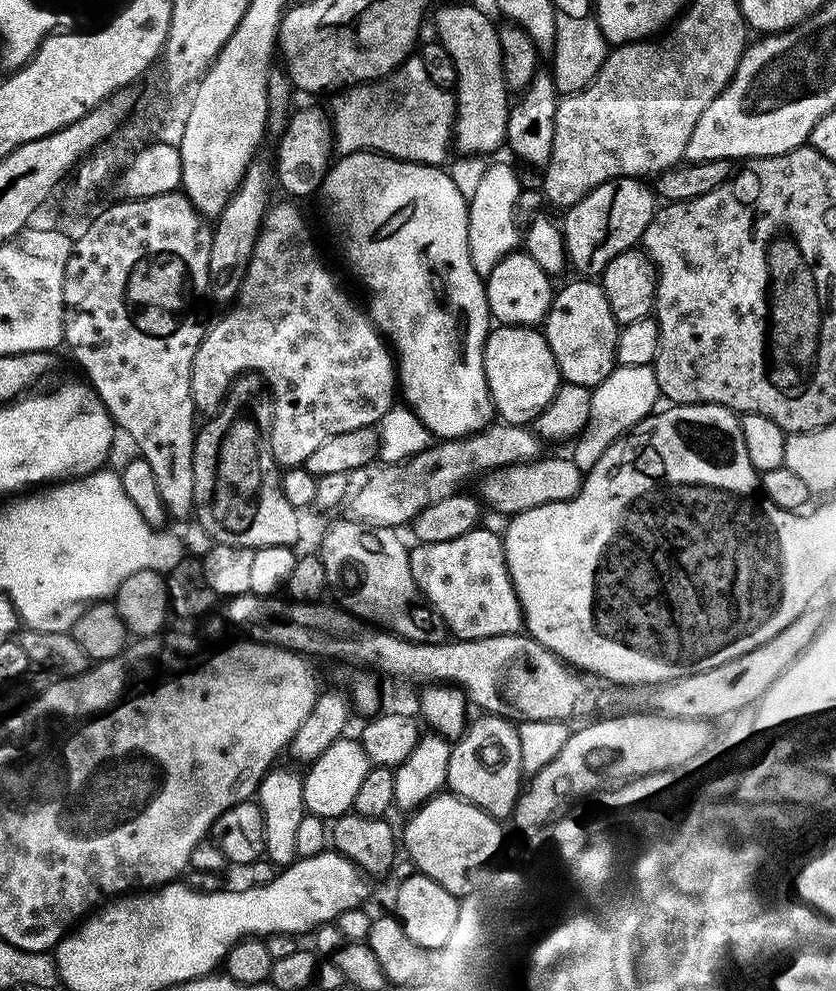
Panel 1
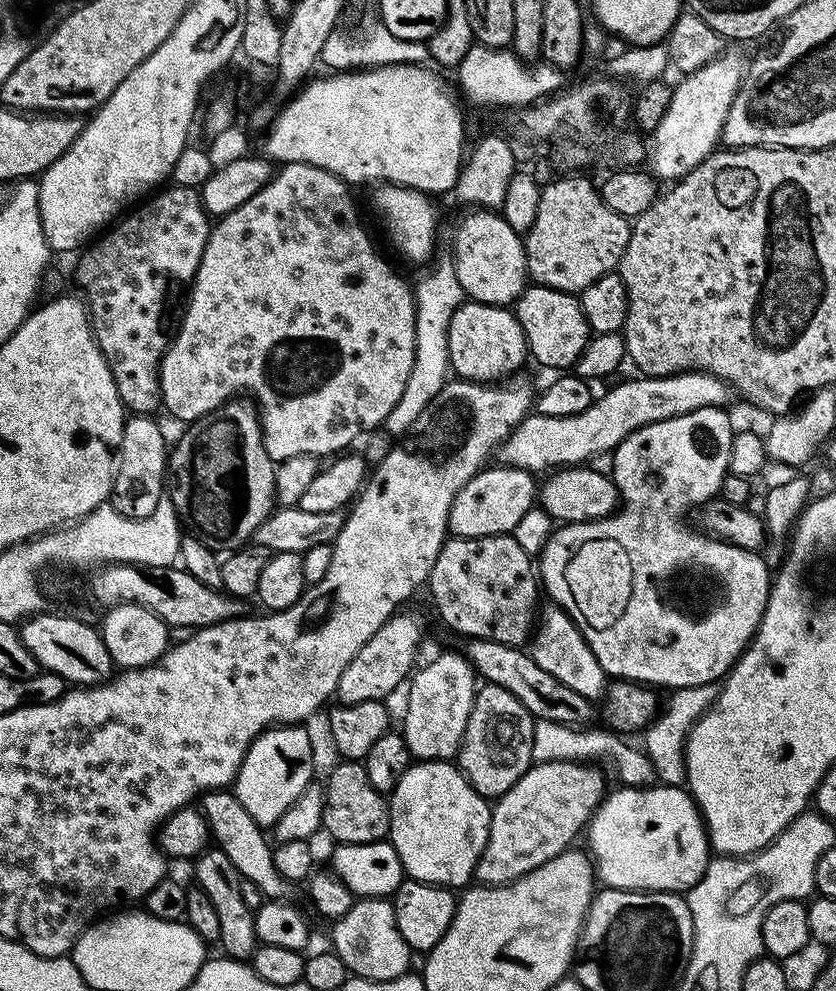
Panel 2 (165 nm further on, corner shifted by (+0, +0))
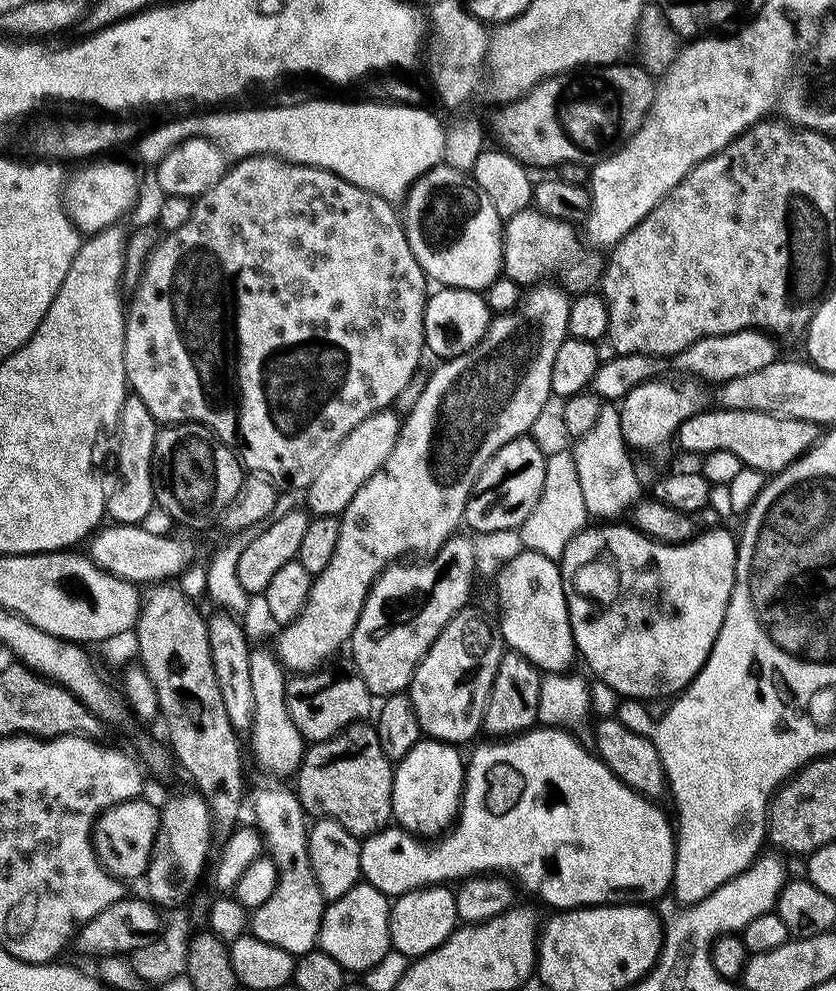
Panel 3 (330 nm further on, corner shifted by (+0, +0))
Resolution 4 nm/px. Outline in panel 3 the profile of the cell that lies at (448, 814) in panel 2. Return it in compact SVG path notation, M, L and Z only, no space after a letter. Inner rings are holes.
M421 738L395 765L393 774L392 815L404 831L420 838L436 838L452 827L464 794L465 757L455 744Z

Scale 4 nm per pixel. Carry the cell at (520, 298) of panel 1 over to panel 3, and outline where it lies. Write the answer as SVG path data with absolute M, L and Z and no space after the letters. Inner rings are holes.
M442 163L417 180L402 201L402 223L410 250L429 281L480 292L500 279L504 267L502 221L467 171Z

